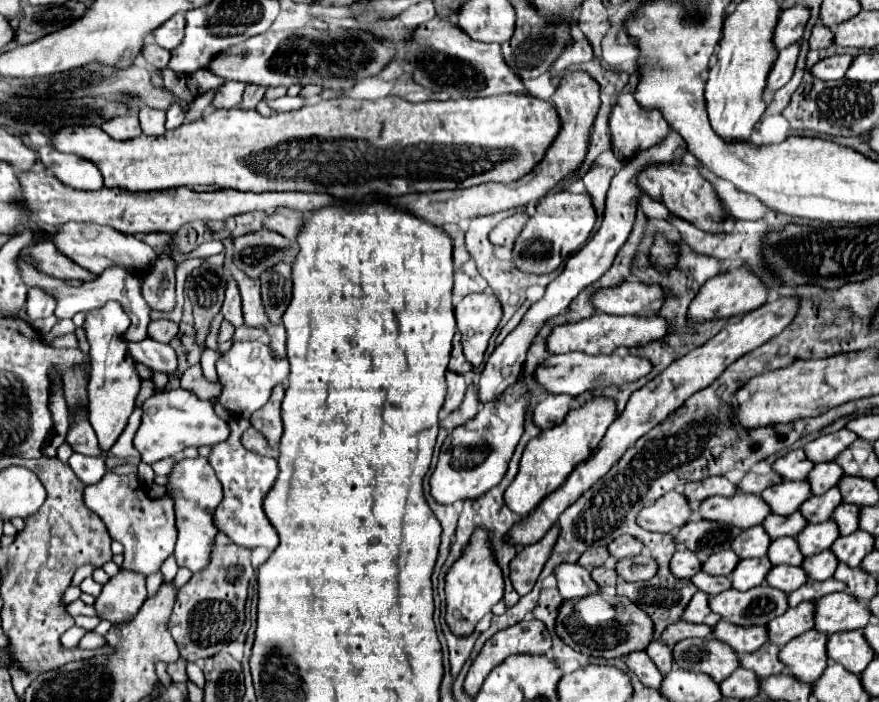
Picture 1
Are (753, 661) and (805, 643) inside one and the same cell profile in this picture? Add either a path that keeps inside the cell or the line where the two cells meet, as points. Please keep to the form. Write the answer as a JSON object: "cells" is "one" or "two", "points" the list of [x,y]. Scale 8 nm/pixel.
{"cells":"two","points":[[781,647],[780,653],[778,654],[778,658],[780,659],[780,662],[782,664],[786,665],[787,673]]}

